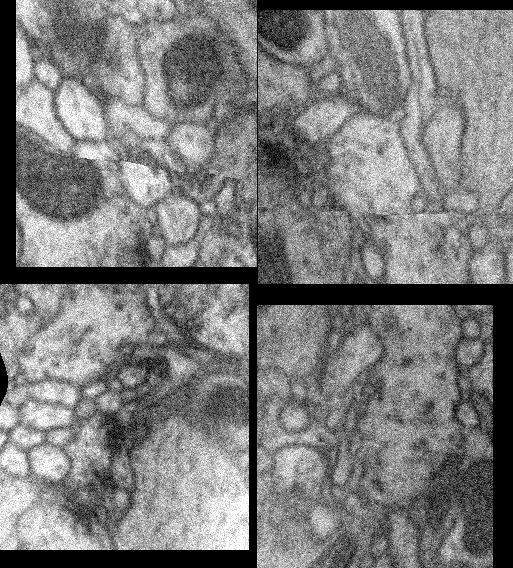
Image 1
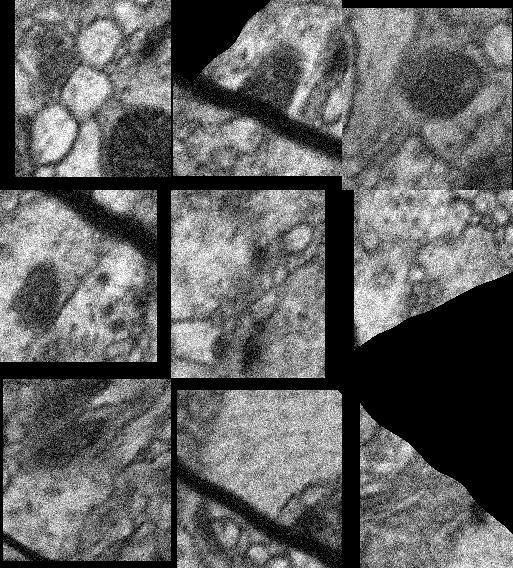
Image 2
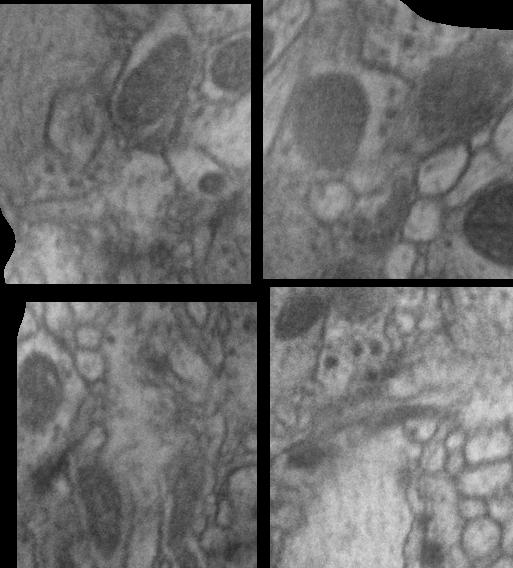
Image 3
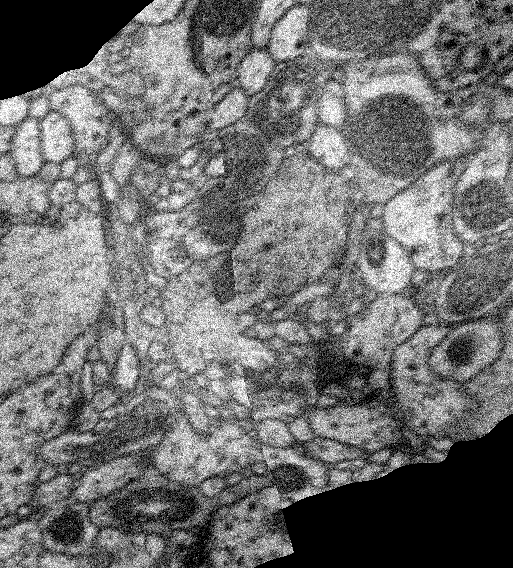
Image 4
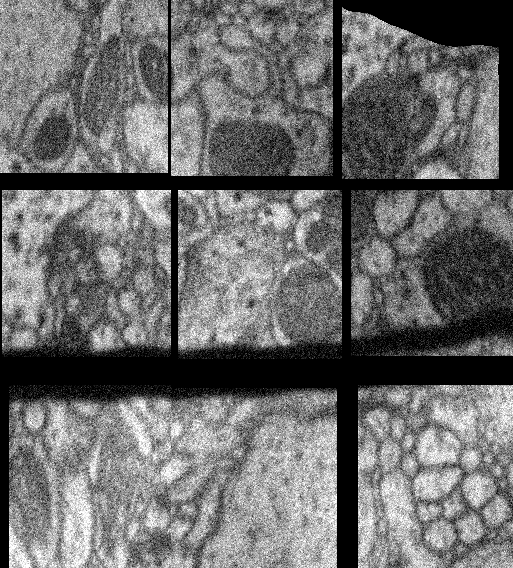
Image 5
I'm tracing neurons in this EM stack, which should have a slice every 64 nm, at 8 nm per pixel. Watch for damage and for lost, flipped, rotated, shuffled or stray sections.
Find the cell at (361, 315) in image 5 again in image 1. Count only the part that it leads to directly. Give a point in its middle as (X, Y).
(179, 219)

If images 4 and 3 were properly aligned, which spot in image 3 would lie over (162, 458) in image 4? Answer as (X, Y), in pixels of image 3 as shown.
(143, 472)

